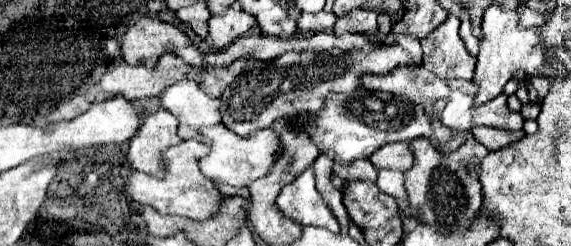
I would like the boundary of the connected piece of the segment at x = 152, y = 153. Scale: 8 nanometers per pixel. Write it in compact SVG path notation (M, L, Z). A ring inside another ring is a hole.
M164 108L144 114L140 128L136 130L136 136L130 138L128 142L126 160L130 168L150 176L162 176L160 152L162 148L180 142L176 126L178 126L176 116Z

